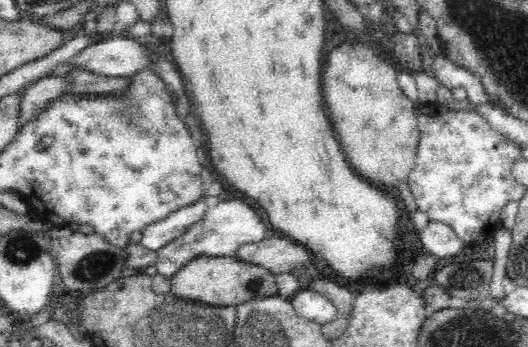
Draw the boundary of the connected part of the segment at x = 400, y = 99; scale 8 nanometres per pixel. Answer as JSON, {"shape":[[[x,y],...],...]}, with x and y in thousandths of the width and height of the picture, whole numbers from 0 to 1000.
{"shape":[[[674,112],[663,124],[646,124],[631,141],[614,173],[608,210],[612,268],[623,314],[625,349],[640,383],[646,432],[655,461],[686,513],[727,542],[750,545],[758,527],[773,527],[778,481],[786,470],[786,424],[792,418],[794,303],[765,271],[752,236],[754,202],[739,179],[727,182],[708,135],[689,135]]]}

